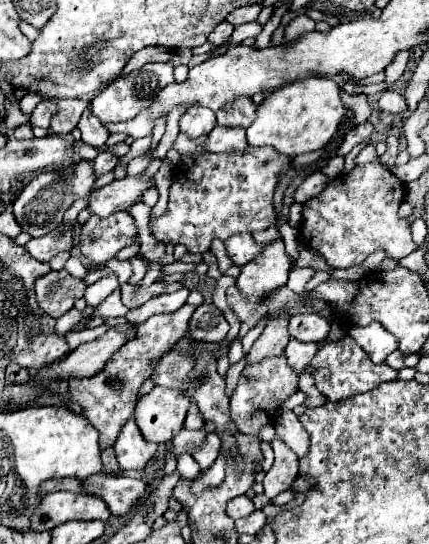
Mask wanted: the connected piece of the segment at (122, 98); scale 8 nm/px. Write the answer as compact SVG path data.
M147 63L141 69L135 69L129 75L125 75L121 79L115 79L109 85L109 89L101 91L91 101L91 113L95 117L99 117L103 123L105 121L127 121L127 119L133 119L141 109L145 109L145 107L151 105L151 101L157 97L157 93L163 87L167 87L171 83L175 83L173 65L171 63Z

